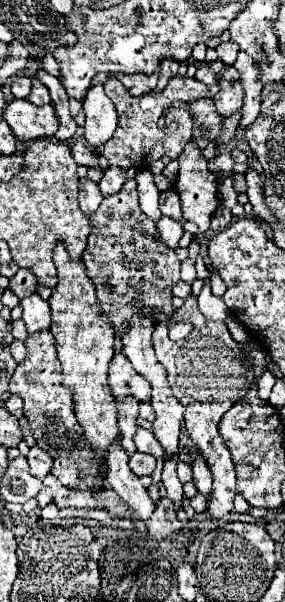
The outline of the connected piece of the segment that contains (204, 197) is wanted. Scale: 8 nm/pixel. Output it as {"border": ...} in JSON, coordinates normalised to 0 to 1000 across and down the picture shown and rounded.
{"border":[[[681,231],[660,234],[646,251],[632,254],[625,271],[632,271],[632,284],[625,284],[625,297],[611,311],[639,337],[639,357],[653,367],[688,370],[702,384],[730,384],[744,354],[765,344],[765,294],[730,281],[730,264],[716,264],[709,248],[681,238]]]}

